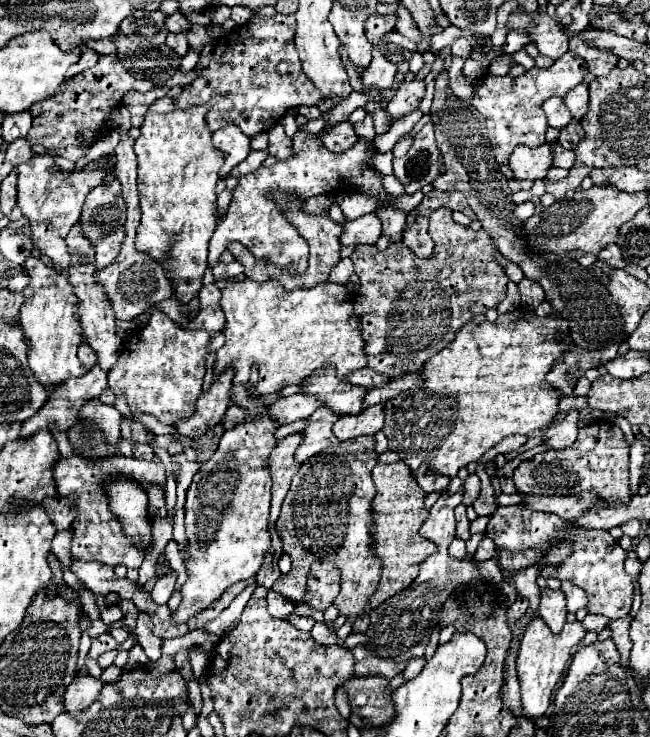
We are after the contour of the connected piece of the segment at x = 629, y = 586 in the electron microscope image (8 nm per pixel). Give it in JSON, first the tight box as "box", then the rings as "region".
{"box":[541,530,633,620],"region":[[[575,530],[569,534],[567,540],[573,540],[575,552],[567,562],[563,562],[559,568],[543,568],[541,576],[557,576],[559,580],[569,580],[575,586],[583,588],[587,592],[589,614],[603,614],[611,620],[625,618],[631,610],[633,602],[633,582],[631,576],[623,570],[625,562],[625,550],[619,546],[619,542],[607,532],[607,530]]]}

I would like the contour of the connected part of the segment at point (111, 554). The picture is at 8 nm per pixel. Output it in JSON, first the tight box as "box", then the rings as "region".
{"box":[53,456,165,568],"region":[[[73,456],[69,460],[61,458],[55,464],[53,474],[55,474],[55,482],[57,482],[57,492],[61,496],[69,498],[69,502],[73,502],[75,508],[77,508],[77,520],[71,524],[71,530],[73,530],[71,554],[73,554],[73,558],[75,560],[87,560],[87,562],[97,560],[97,562],[103,562],[103,564],[113,566],[113,568],[115,566],[139,568],[145,556],[139,548],[129,544],[129,538],[123,534],[121,524],[111,514],[107,494],[105,494],[105,480],[113,474],[127,474],[127,476],[135,478],[137,482],[141,482],[145,488],[151,482],[157,482],[157,484],[165,486],[165,468],[163,468],[163,464],[125,458],[125,456],[113,456],[113,458],[101,460],[101,462],[81,460],[81,456]]]}

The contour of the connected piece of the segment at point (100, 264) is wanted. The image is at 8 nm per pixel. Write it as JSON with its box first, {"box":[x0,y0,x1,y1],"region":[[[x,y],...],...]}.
{"box":[95,234,125,268],"region":[[[109,234],[109,236],[103,236],[97,244],[95,244],[95,264],[97,268],[107,268],[109,264],[113,264],[113,260],[117,258],[119,250],[121,250],[121,244],[125,240],[125,234]]]}

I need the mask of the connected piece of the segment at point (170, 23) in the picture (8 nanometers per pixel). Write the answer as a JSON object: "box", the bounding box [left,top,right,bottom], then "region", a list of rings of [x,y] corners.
{"box":[165,14,191,32],"region":[[[173,14],[173,16],[167,18],[165,26],[167,26],[169,32],[189,32],[191,22],[183,14]]]}

